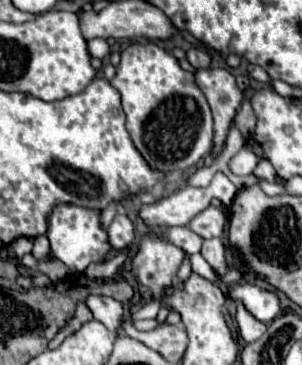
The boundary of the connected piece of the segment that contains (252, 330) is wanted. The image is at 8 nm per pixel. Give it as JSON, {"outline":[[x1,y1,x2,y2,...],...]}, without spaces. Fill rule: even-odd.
{"outline":[[237,303,237,315,235,315,235,319,237,319,237,325,239,325,239,335,241,335,247,343,257,341,257,339,265,333,265,323,257,321,257,319,245,309,243,303]]}

